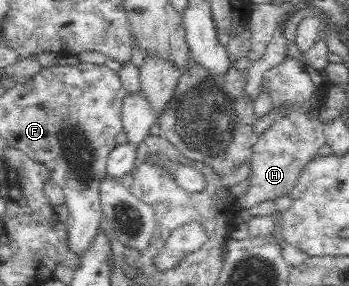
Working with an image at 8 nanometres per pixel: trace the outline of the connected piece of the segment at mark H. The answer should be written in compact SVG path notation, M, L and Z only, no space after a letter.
M285 58L276 66L266 70L261 76L260 92L269 94L271 110L285 110L283 116L271 122L271 126L257 136L251 148L249 176L245 181L247 192L242 198L236 199L237 207L250 209L262 202L275 202L283 196L291 196L298 186L299 177L306 166L317 157L317 150L326 144L324 125L317 117L317 112L323 109L327 92L333 83L317 86L305 62L299 63L293 58Z

